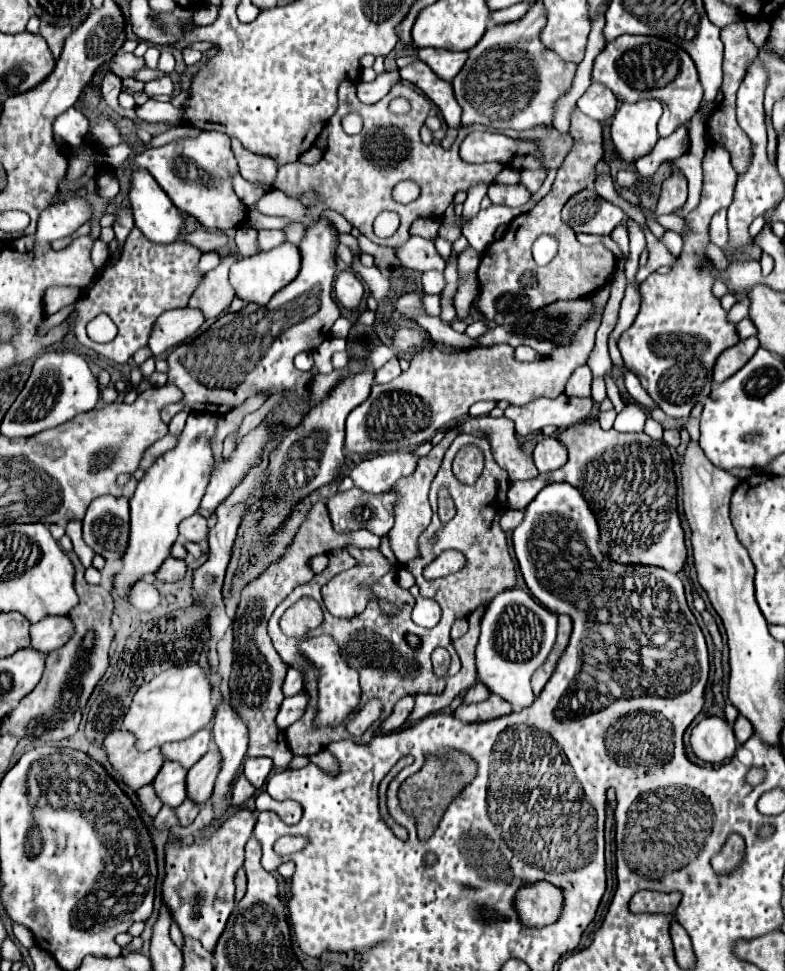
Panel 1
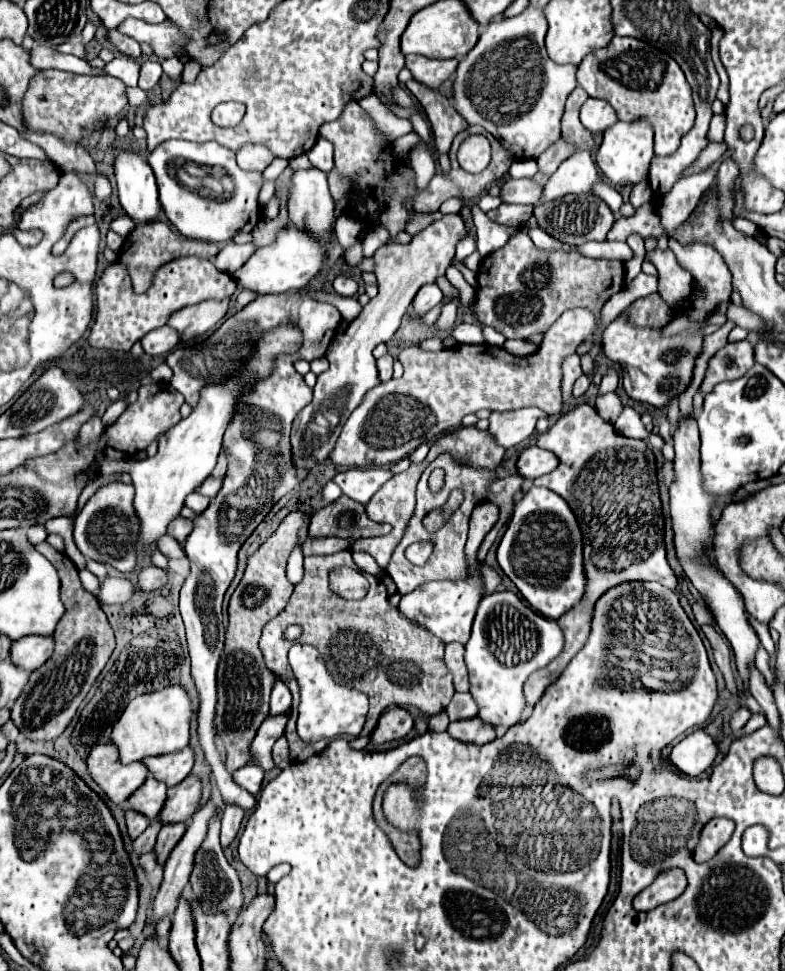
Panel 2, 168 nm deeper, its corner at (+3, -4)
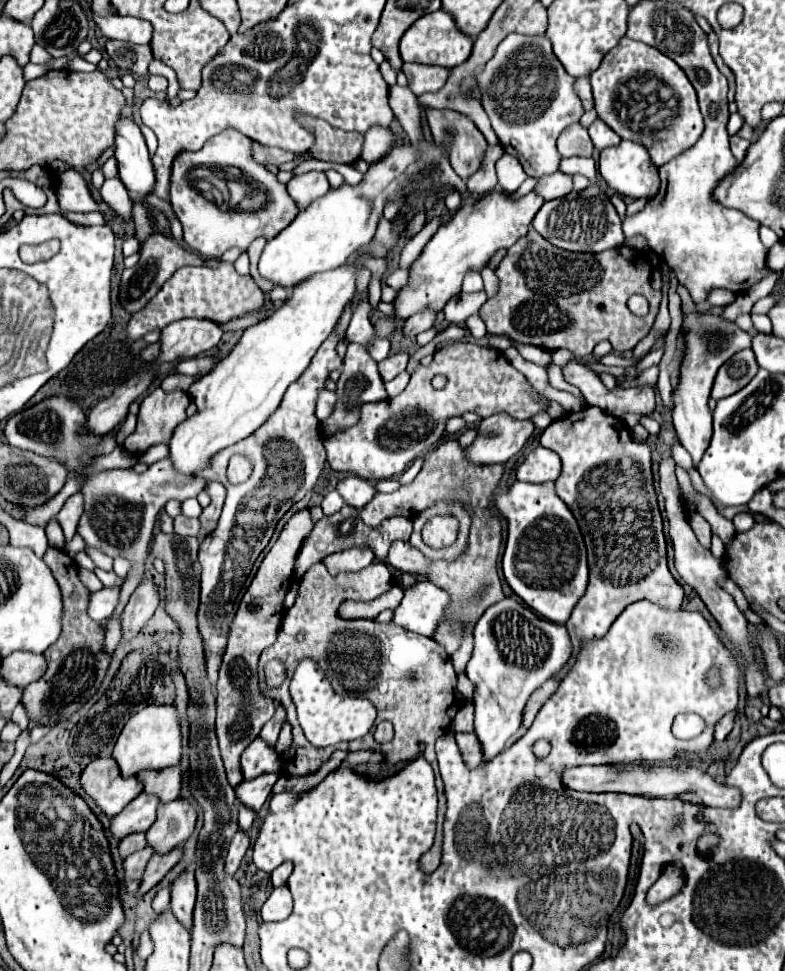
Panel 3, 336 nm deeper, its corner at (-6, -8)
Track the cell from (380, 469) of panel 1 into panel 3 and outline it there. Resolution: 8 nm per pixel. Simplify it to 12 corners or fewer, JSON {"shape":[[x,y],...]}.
{"shape":[[360,477],[336,487],[346,505],[362,509],[374,495],[372,483]]}

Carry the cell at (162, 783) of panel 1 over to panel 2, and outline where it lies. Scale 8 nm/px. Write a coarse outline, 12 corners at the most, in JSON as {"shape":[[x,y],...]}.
{"shape":[[149,777],[123,809],[155,819],[167,799],[165,783]]}

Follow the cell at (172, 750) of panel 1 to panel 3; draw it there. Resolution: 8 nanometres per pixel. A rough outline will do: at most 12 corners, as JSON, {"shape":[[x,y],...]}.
{"shape":[[180,767],[142,771],[144,793],[160,803],[178,799]]}

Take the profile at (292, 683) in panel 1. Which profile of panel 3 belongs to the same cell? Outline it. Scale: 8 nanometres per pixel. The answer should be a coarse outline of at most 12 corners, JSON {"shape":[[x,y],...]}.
{"shape":[[282,717],[270,719],[262,731],[260,739],[276,747]]}

